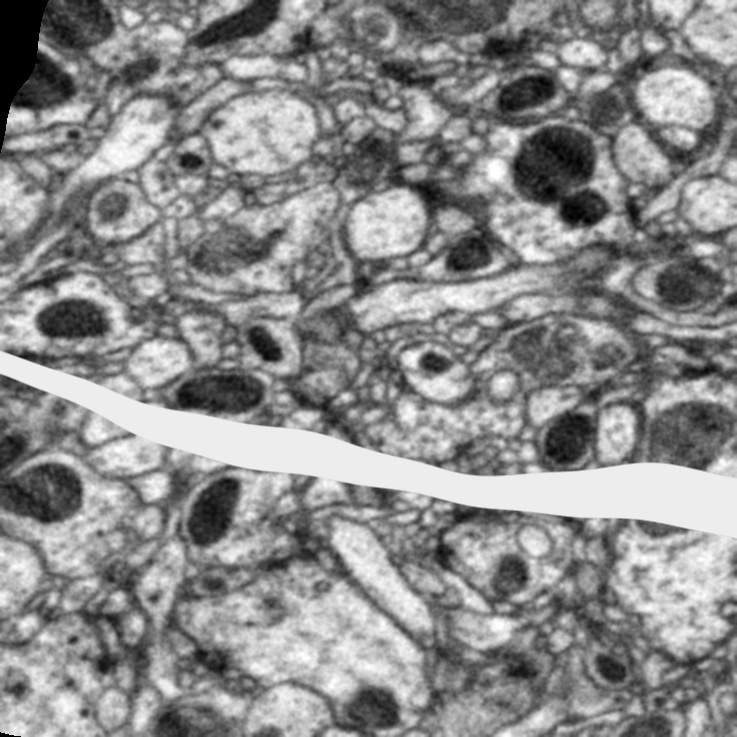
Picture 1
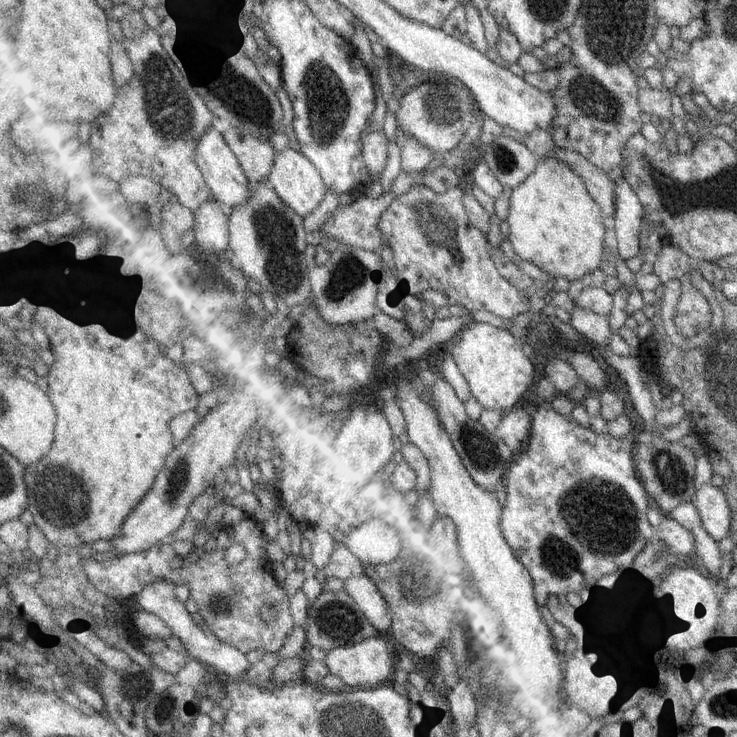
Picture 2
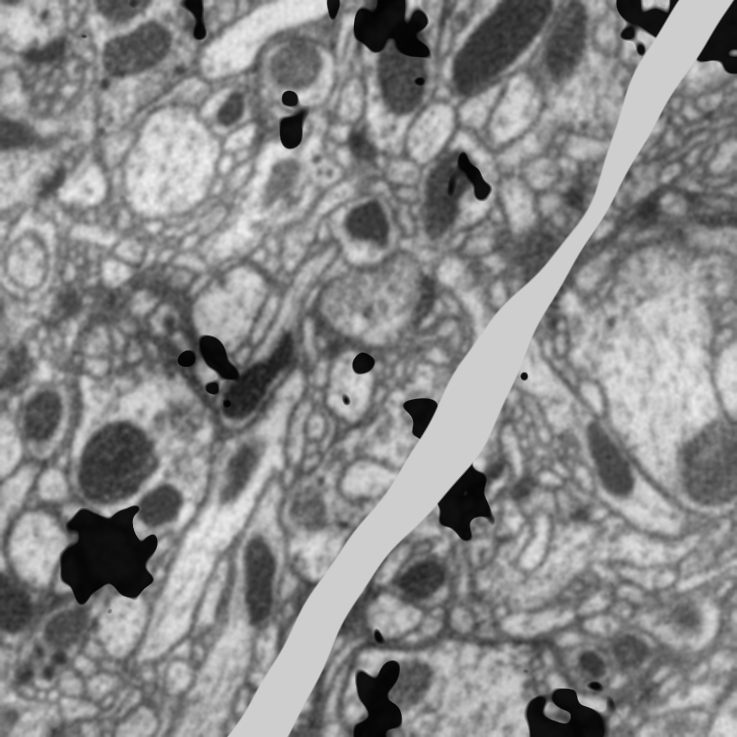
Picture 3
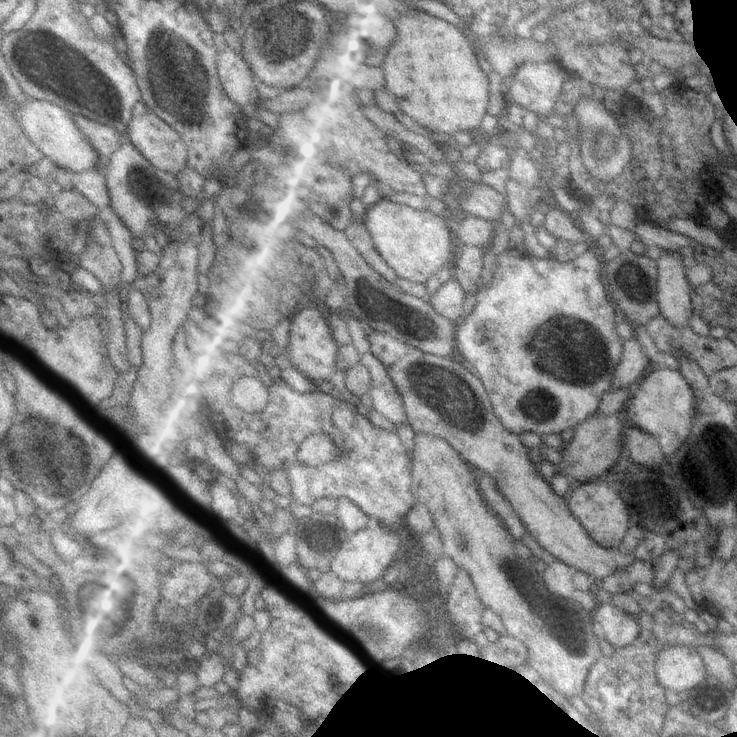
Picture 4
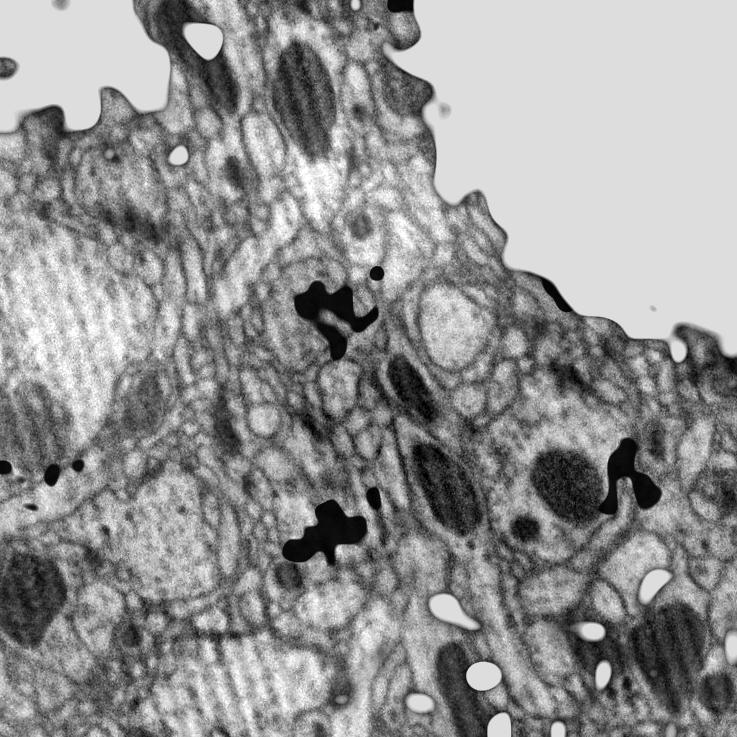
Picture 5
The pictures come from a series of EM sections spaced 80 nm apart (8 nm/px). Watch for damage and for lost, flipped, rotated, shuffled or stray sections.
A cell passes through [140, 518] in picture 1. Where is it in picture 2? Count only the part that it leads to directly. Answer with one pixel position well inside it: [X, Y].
[175, 221]

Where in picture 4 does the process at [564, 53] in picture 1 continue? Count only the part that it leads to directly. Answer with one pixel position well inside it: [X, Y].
[675, 293]

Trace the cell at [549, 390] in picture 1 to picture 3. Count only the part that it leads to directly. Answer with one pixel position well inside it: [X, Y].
[386, 572]

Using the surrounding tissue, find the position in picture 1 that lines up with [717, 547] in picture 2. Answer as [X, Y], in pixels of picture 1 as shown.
[613, 59]

